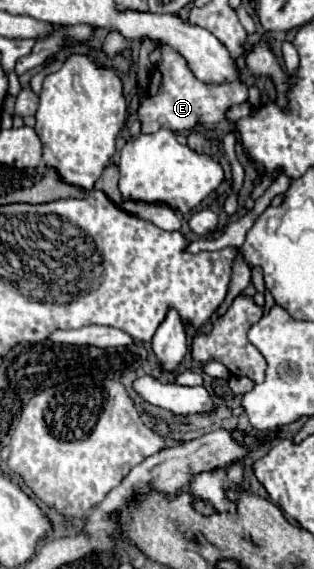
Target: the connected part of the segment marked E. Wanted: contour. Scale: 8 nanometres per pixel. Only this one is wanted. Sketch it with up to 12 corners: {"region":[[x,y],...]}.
{"region":[[162,47],[142,133],[220,123],[248,99],[242,81],[204,85]]}

